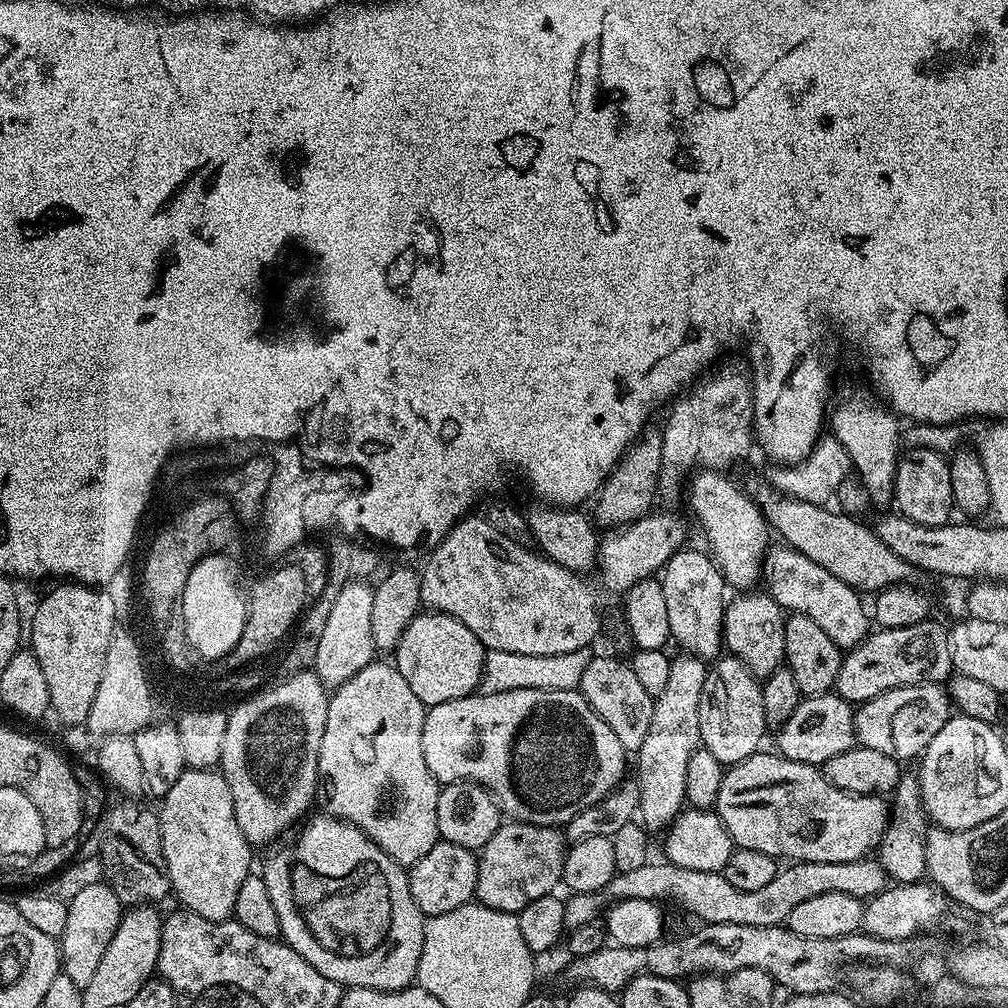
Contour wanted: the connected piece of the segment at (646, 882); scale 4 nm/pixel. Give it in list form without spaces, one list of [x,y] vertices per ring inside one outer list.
[[[865,858],[854,862],[799,862],[789,863],[781,867],[776,876],[759,890],[738,890],[719,872],[706,870],[686,870],[682,866],[674,866],[667,862],[655,864],[649,862],[638,866],[638,870],[617,872],[616,877],[597,892],[578,892],[564,900],[564,927],[571,930],[593,923],[596,915],[616,903],[617,900],[642,898],[665,902],[672,899],[681,904],[692,916],[697,916],[704,924],[737,924],[738,926],[780,926],[785,923],[794,910],[802,902],[810,898],[818,898],[818,894],[841,892],[850,894],[864,902],[883,892],[890,881],[880,865],[879,859]]]

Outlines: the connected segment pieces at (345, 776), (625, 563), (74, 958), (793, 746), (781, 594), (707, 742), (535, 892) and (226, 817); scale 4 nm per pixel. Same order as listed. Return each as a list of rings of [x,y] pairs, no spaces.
[[[373,662],[362,670],[358,670],[358,674],[354,674],[354,678],[350,678],[331,693],[328,713],[326,714],[326,730],[322,734],[322,746],[318,750],[316,800],[319,803],[328,804],[327,815],[340,821],[347,821],[355,828],[361,828],[384,853],[405,866],[416,864],[418,858],[422,858],[422,854],[426,854],[436,845],[440,835],[438,830],[438,798],[440,797],[441,785],[430,774],[430,770],[426,766],[426,757],[422,754],[422,726],[424,725],[425,711],[426,705],[416,697],[414,690],[410,690],[410,686],[406,686],[406,678],[402,678],[402,674],[395,666],[391,663]]]
[[[653,511],[641,520],[614,528],[598,544],[598,572],[604,575],[608,588],[623,594],[634,587],[639,580],[655,577],[668,563],[668,559],[681,547],[684,540],[684,526],[668,512]]]
[[[107,882],[94,886],[85,886],[83,890],[70,901],[67,901],[66,930],[58,938],[60,963],[63,975],[70,977],[78,987],[84,989],[86,982],[98,970],[98,962],[102,962],[102,954],[106,954],[106,946],[110,946],[110,938],[120,925],[122,905],[118,894]]]
[[[835,691],[821,696],[805,696],[775,736],[779,755],[794,762],[822,766],[834,758],[834,754],[857,747],[856,714],[853,705],[836,695]]]
[[[787,546],[769,547],[764,553],[762,580],[768,595],[773,596],[785,613],[810,618],[820,629],[826,630],[830,638],[842,650],[851,650],[869,635],[870,612],[860,599],[861,593],[842,578],[834,578],[830,570],[822,570],[818,562],[810,562],[806,554],[796,552]]]
[[[731,654],[721,655],[711,661],[706,682],[702,686],[702,698],[698,702],[698,726],[700,727],[700,743],[703,748],[710,750],[714,758],[725,766],[731,766],[750,758],[755,752],[761,751],[764,732],[768,723],[762,710],[762,684],[748,667]]]
[[[501,823],[500,829],[478,852],[478,882],[475,899],[494,910],[519,914],[530,902],[543,896],[551,896],[561,887],[564,878],[564,853],[566,841],[559,827],[543,828],[541,824]]]
[[[188,768],[170,786],[170,790],[162,797],[160,833],[162,834],[162,850],[166,858],[166,866],[170,874],[172,892],[181,900],[183,907],[194,914],[202,914],[202,918],[211,920],[227,920],[236,911],[238,890],[242,882],[253,871],[253,845],[242,834],[238,826],[238,818],[234,818],[234,798],[230,794],[230,786],[219,771],[210,768]]]

